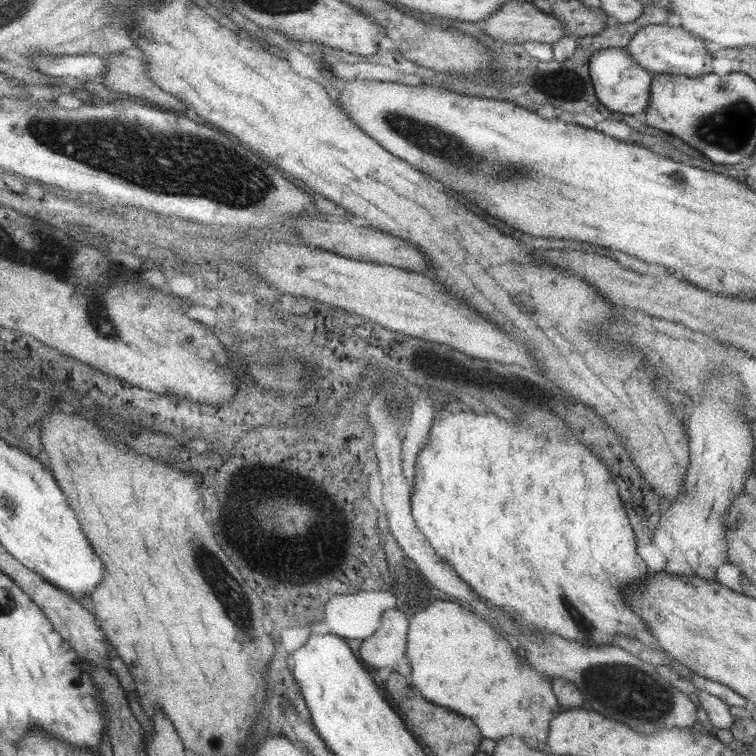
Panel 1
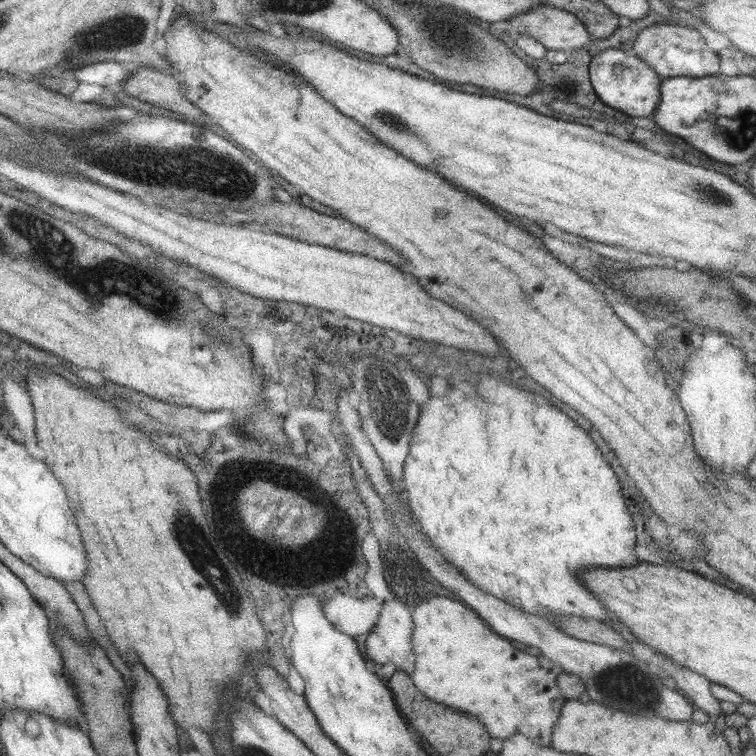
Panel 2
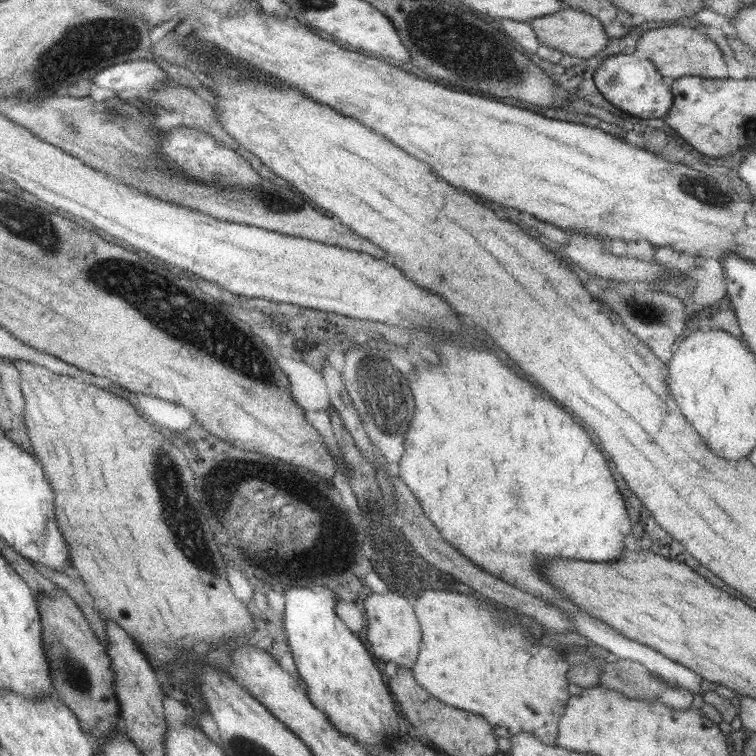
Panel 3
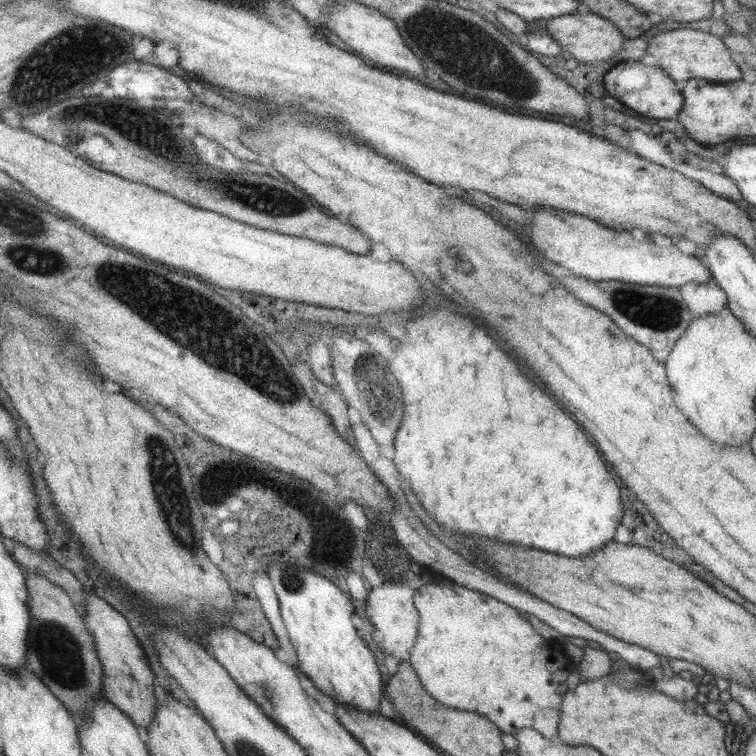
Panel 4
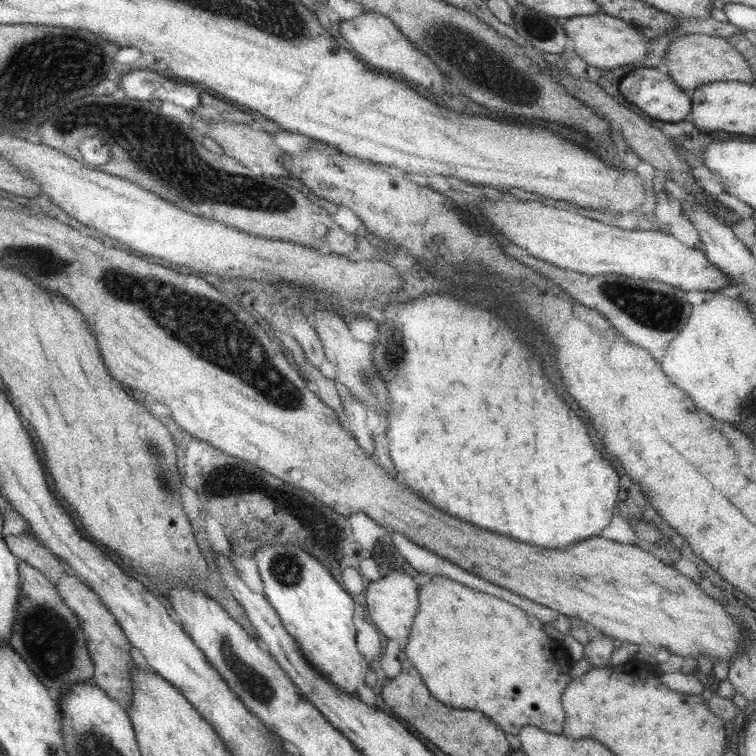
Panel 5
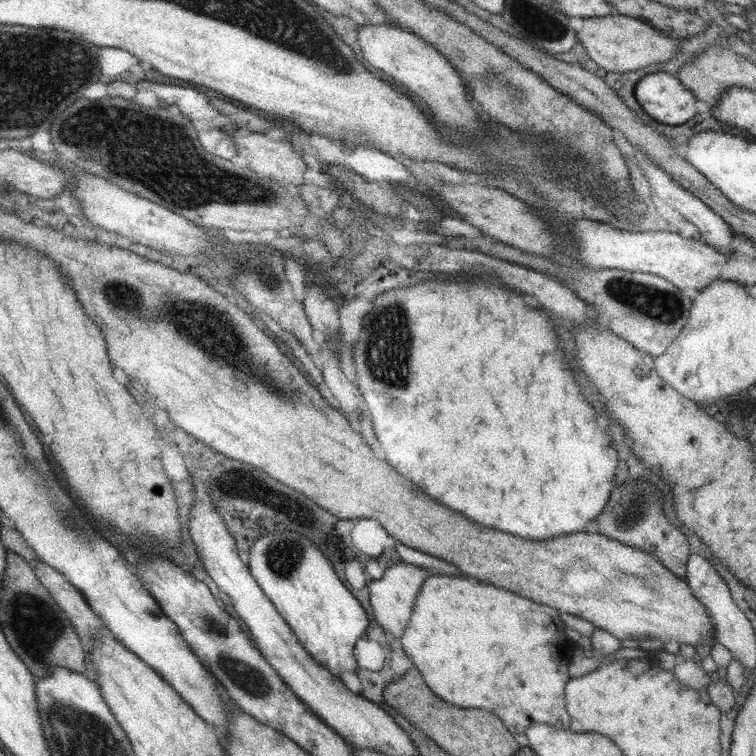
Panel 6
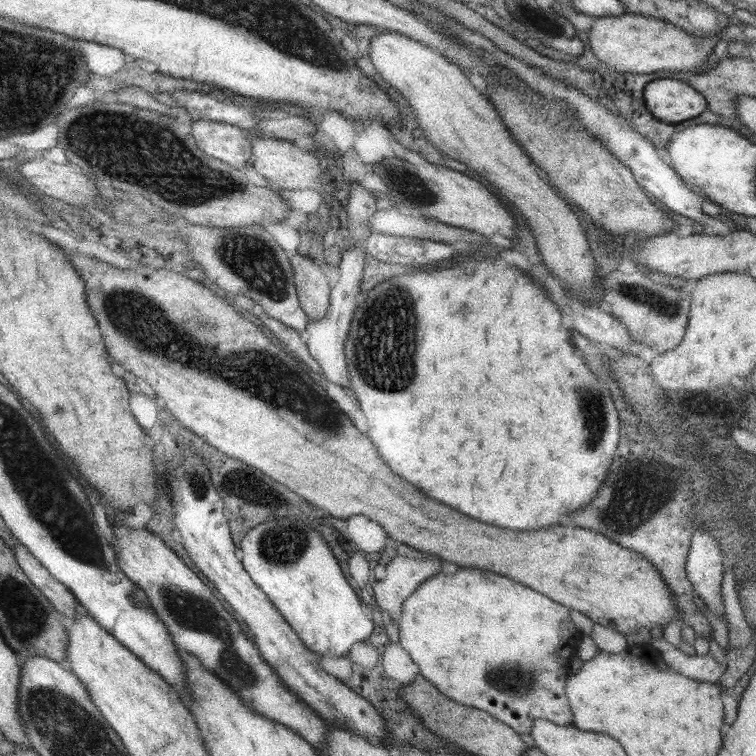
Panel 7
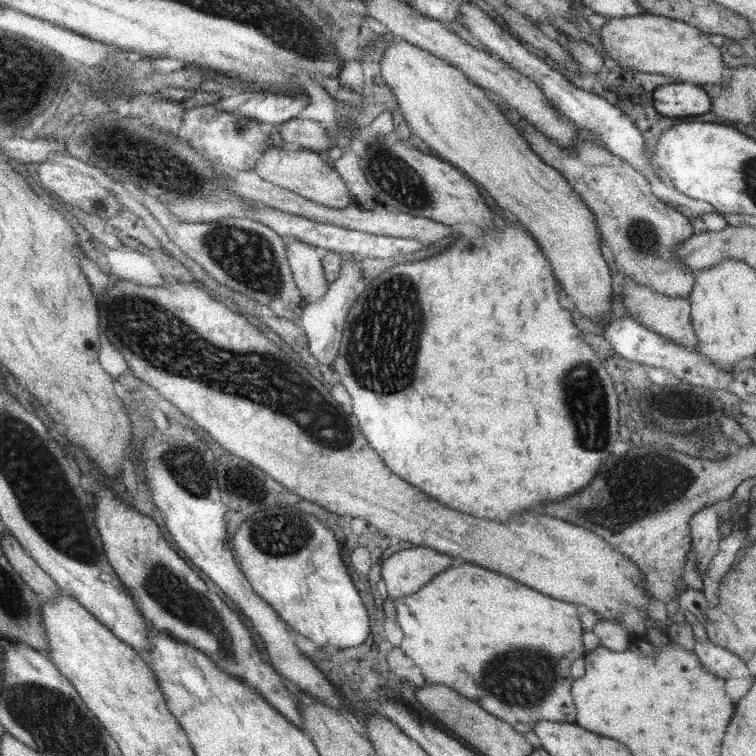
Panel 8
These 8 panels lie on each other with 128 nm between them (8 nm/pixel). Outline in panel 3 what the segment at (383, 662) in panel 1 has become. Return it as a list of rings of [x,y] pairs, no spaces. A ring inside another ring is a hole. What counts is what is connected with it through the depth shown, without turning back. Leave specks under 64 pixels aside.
[[[389,590],[386,594],[374,593],[363,602],[368,616],[367,639],[372,650],[370,653],[380,661],[393,662],[398,667],[413,669],[416,665],[422,644],[421,626],[418,622],[413,602],[401,593]]]

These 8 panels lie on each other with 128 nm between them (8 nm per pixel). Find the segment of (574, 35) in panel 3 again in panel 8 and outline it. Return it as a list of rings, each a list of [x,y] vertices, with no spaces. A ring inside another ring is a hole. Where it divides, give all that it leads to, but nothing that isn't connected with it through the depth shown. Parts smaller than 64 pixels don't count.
[[[651,13],[610,17],[599,31],[605,54],[620,66],[674,76],[682,82],[720,84],[727,76],[728,67],[722,61],[720,47],[711,43],[708,37],[708,32],[690,24]]]

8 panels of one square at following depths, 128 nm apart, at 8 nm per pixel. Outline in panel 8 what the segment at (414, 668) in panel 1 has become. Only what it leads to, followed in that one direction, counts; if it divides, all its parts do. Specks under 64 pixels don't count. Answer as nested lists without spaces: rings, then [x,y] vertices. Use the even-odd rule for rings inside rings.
[[[457,562],[454,566],[443,570],[437,574],[428,584],[426,588],[418,590],[418,592],[401,596],[395,600],[395,608],[397,610],[397,618],[400,628],[403,630],[404,638],[399,646],[405,653],[414,660],[414,664],[418,664],[418,668],[422,670],[426,683],[444,684],[452,690],[478,702],[479,706],[497,716],[500,720],[506,721],[516,732],[531,732],[536,723],[541,720],[549,720],[552,722],[574,723],[576,720],[576,708],[571,695],[571,684],[574,676],[570,673],[570,665],[576,658],[584,658],[583,630],[578,619],[578,610],[574,604],[566,604],[562,600],[552,600],[550,596],[544,596],[536,589],[528,588],[512,578],[506,578],[502,574],[496,574],[492,570],[486,570],[482,566],[474,566],[474,564],[460,564]]]

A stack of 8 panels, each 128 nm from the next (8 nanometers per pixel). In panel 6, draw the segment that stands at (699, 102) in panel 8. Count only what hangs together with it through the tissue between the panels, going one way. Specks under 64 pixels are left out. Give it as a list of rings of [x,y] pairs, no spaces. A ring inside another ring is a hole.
[[[662,70],[643,76],[634,87],[634,96],[640,103],[641,108],[646,114],[652,116],[658,122],[664,124],[684,124],[688,122],[696,112],[697,98],[690,92],[677,77]]]

